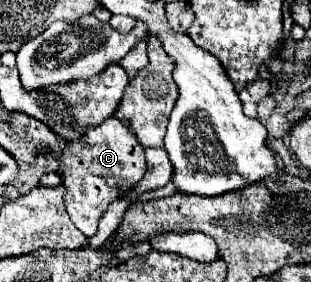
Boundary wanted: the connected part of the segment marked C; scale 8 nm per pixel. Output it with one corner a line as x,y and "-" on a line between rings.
110,116
100,126
88,126
82,140
64,144
58,172
62,176
62,186
66,188
66,210
74,226
90,238
97,233
98,220
110,202
122,198
124,192
132,190
146,174
144,148
126,122

